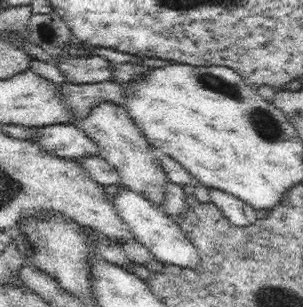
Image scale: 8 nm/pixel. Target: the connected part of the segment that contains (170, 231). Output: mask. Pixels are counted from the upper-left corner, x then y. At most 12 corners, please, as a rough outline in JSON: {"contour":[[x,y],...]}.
{"contour":[[122,187],[119,214],[165,265],[197,272],[202,256],[177,217]]}

